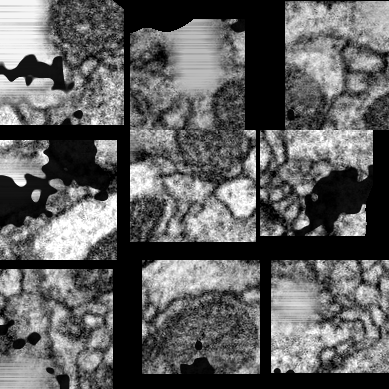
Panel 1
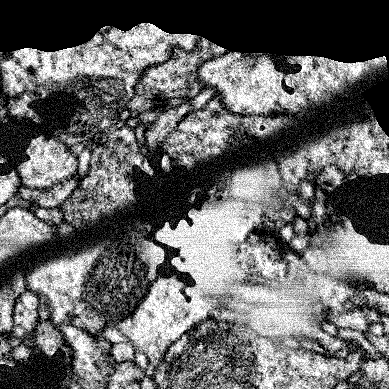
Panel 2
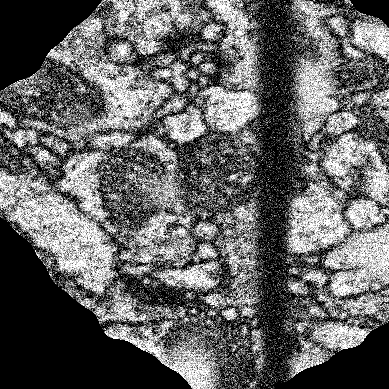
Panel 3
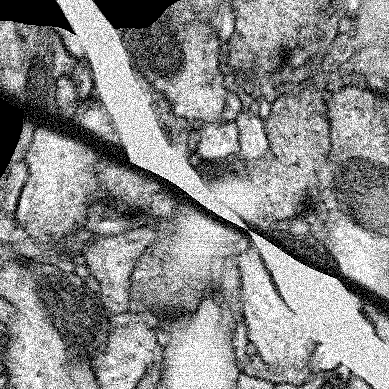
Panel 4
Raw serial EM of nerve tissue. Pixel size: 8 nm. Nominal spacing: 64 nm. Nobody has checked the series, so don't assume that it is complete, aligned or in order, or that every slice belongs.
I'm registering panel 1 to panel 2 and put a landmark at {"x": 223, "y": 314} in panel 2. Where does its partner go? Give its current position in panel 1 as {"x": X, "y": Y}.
{"x": 233, "y": 287}

